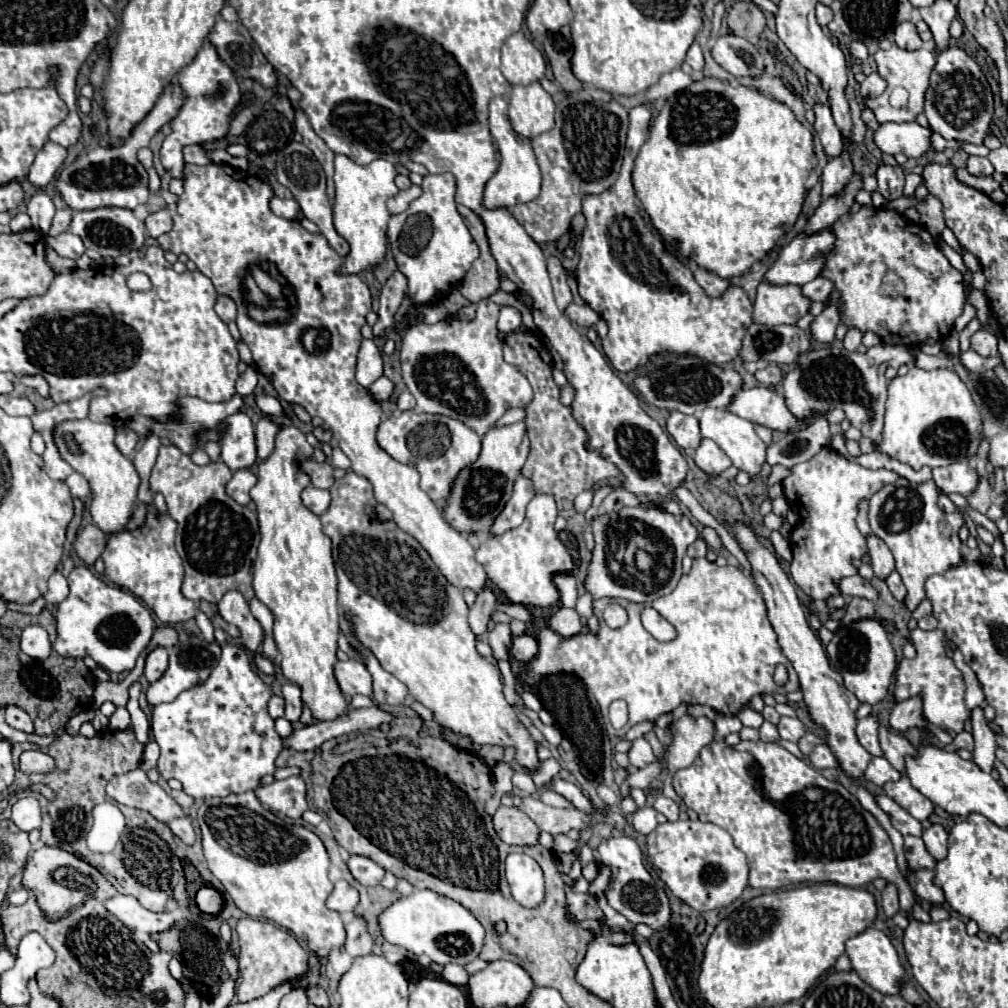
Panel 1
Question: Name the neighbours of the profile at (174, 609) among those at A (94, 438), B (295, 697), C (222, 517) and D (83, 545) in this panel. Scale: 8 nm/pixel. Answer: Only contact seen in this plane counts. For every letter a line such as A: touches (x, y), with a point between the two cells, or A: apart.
A: touches (139, 480)
B: apart
C: touches (180, 558)
D: touches (105, 545)

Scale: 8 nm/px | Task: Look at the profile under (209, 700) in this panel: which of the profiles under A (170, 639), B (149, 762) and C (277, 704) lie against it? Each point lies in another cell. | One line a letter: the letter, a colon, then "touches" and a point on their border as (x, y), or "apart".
A: apart
B: touches (159, 750)
C: touches (267, 708)

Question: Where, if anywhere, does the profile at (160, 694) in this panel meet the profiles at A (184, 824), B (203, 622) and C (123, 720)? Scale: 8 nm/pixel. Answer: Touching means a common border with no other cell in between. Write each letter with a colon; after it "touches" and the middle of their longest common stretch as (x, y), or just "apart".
A: apart
B: touches (205, 638)
C: apart

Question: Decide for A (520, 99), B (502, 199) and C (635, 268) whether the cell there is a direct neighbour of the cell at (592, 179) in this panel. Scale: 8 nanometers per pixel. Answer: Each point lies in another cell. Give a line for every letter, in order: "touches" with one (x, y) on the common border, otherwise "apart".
A: touches (552, 124)
B: touches (540, 178)
C: touches (620, 168)

